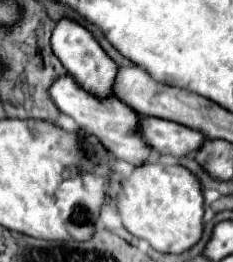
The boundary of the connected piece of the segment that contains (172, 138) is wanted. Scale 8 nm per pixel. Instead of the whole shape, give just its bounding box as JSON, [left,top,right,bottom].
[141,115,207,157]

